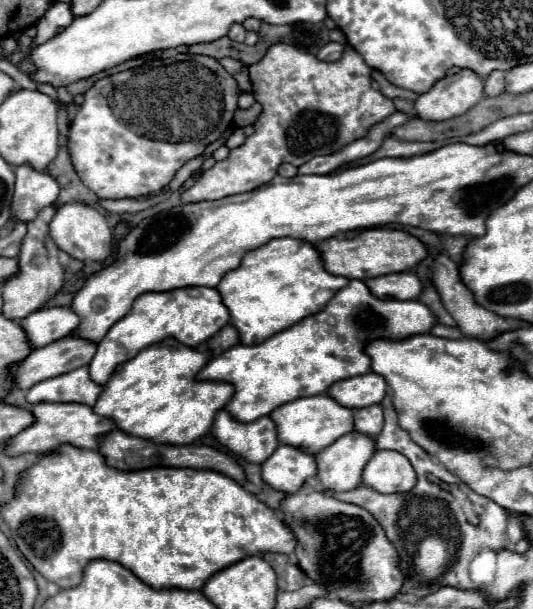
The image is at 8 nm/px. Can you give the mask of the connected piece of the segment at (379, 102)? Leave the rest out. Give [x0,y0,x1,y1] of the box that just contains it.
[180,43,396,203]

